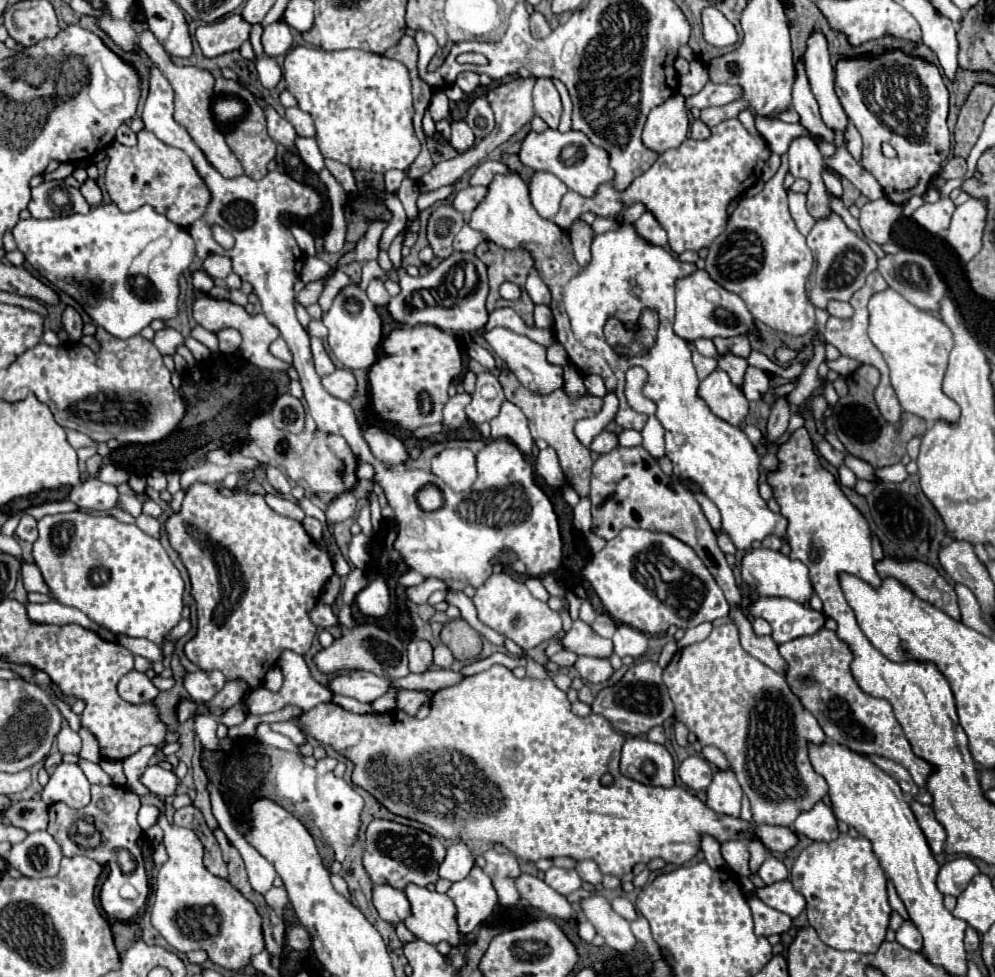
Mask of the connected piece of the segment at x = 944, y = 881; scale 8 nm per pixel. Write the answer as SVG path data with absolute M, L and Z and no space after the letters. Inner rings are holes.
M955 858L941 866L937 874L937 888L941 894L959 896L969 886L969 880L973 880L977 874L979 868L971 858Z

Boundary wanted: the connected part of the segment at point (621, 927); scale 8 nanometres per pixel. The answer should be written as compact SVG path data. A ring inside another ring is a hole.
M589 896L581 900L581 908L589 922L595 926L597 934L605 938L605 944L619 954L631 954L635 950L637 938L629 928L629 920L619 916L603 896Z

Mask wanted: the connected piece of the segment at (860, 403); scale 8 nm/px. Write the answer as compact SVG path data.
M863 366L859 370L855 370L853 374L849 374L847 384L849 384L847 396L841 396L839 402L833 406L833 430L835 430L837 438L845 444L849 454L869 462L873 468L885 468L885 466L901 462L901 458L905 454L905 444L913 436L923 436L927 430L927 422L923 418L907 412L905 426L901 426L901 430L895 432L893 424L889 424L881 416L881 412L873 400L873 390L879 384L879 372L873 366Z

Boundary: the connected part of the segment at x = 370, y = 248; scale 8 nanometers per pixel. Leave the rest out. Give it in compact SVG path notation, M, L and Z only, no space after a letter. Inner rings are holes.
M381 220L373 222L373 224L369 226L367 234L357 242L355 250L349 252L349 254L345 254L345 256L341 258L341 262L347 264L347 262L351 262L351 260L375 260L375 258L377 258L375 252L379 252L379 240L381 240L381 234L383 234L385 226L387 226L387 222L381 222Z

